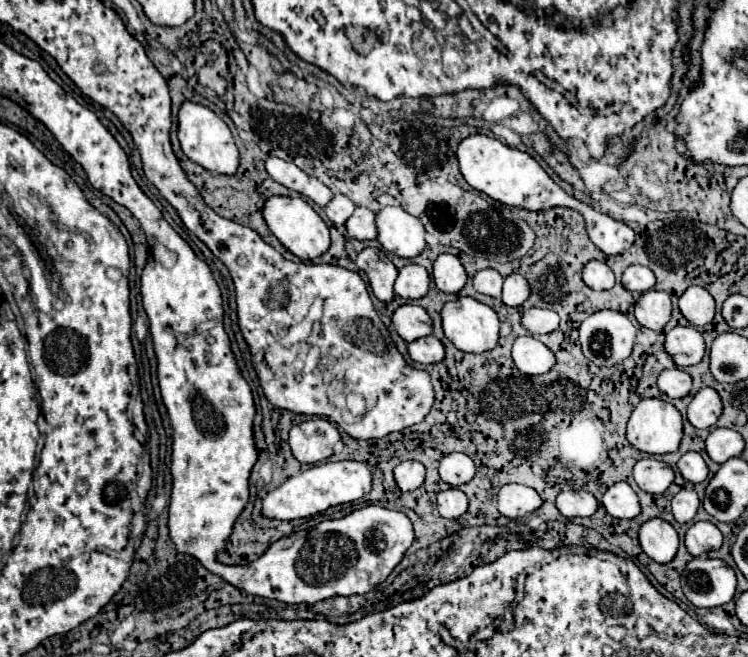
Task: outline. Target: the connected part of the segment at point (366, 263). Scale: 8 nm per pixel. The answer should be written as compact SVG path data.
M365 248L357 256L357 266L367 274L373 294L389 304L395 298L393 284L397 278L397 268L379 248Z

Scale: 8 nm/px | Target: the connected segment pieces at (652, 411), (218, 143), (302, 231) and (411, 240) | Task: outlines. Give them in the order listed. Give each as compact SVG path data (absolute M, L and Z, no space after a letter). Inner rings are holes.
M647 398L633 410L627 424L627 440L641 452L675 452L683 438L681 412L665 400Z
M185 102L181 106L181 110L179 110L179 142L181 142L185 156L191 162L203 166L205 170L233 176L239 168L239 150L233 142L229 126L207 106L201 106L195 102Z
M271 196L263 208L265 222L269 230L277 236L277 240L293 252L301 260L315 260L325 254L331 246L329 226L321 220L321 216L303 200L303 198L285 198L285 196Z
M387 206L377 212L379 242L385 250L399 258L415 258L427 246L425 228L419 218L407 214L403 208Z

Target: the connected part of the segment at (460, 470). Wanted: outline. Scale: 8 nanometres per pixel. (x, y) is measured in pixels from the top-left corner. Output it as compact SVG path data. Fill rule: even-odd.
M447 454L441 460L439 476L449 486L457 488L475 476L475 464L467 454Z

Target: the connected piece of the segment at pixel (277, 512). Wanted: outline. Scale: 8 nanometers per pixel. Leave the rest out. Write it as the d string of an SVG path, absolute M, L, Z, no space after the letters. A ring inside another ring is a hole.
M345 460L345 462L325 462L315 464L309 470L303 470L289 480L285 480L279 488L269 492L263 498L263 514L279 520L295 520L313 516L317 512L327 510L329 506L345 504L363 498L371 490L371 472L363 462Z

